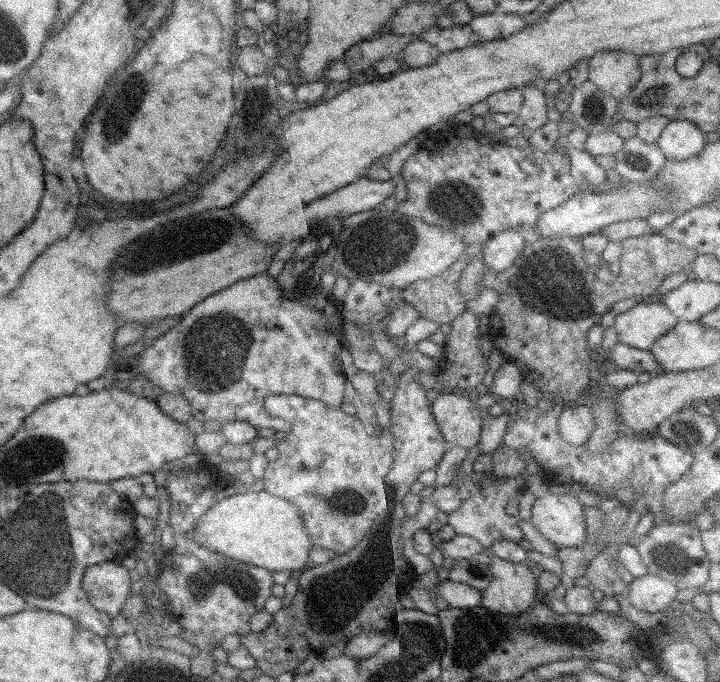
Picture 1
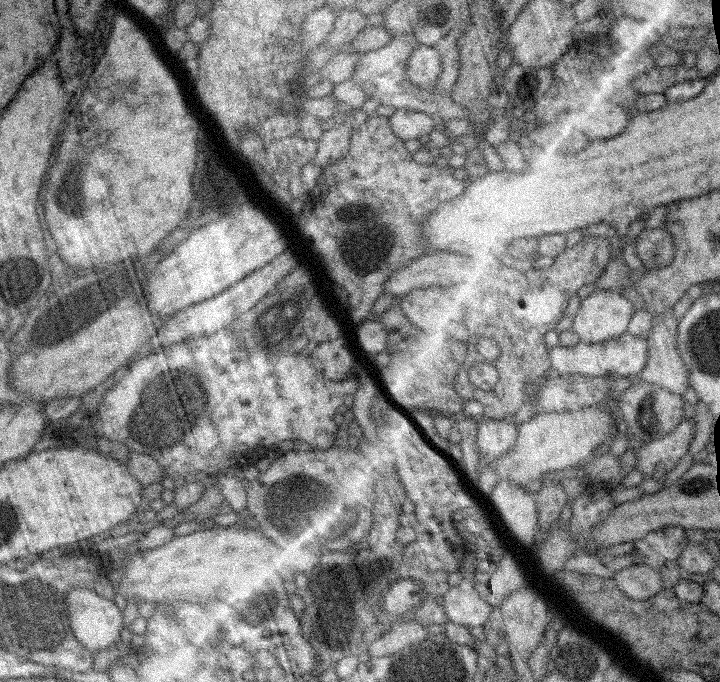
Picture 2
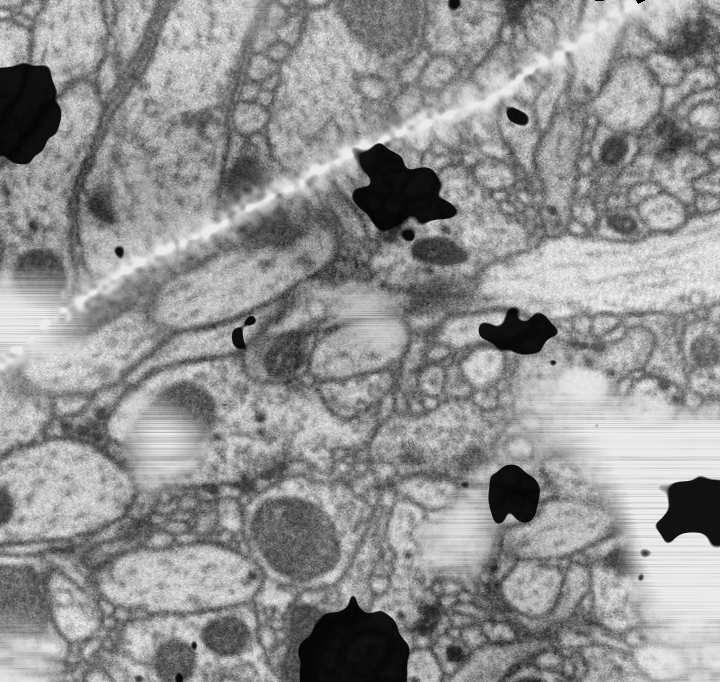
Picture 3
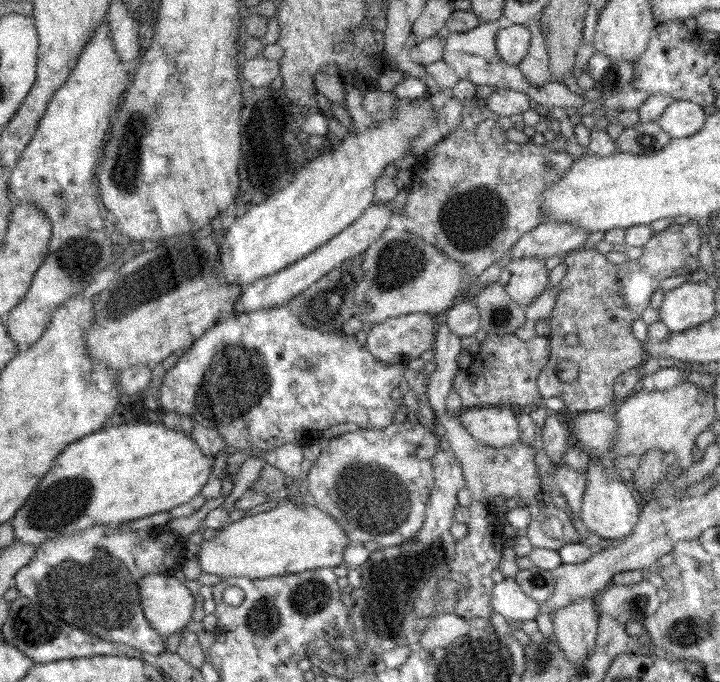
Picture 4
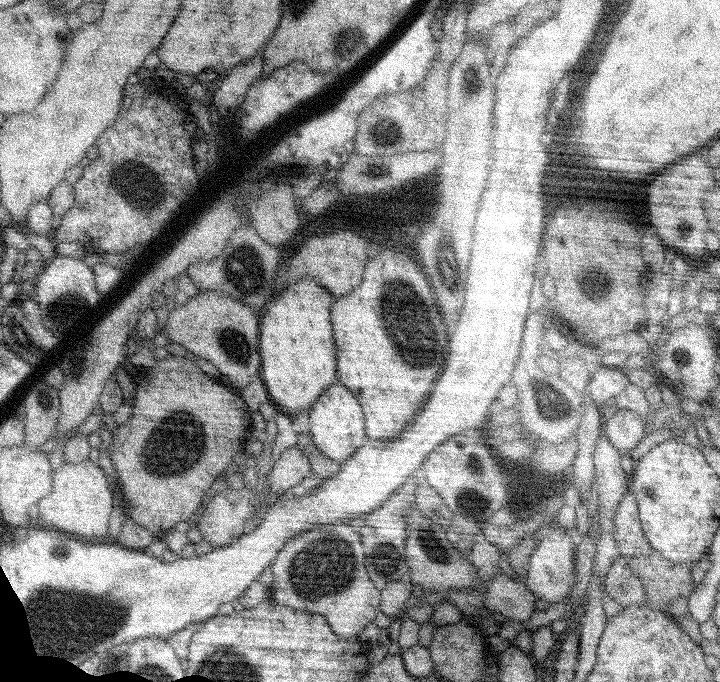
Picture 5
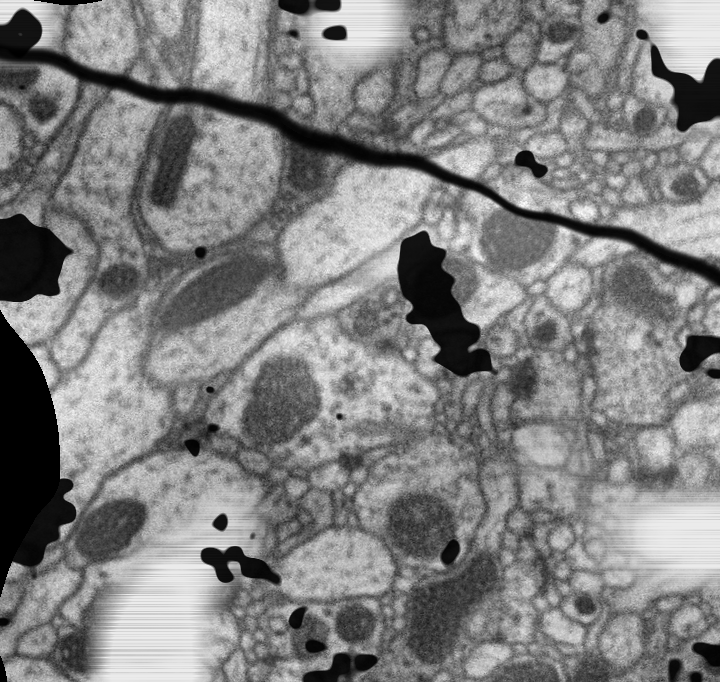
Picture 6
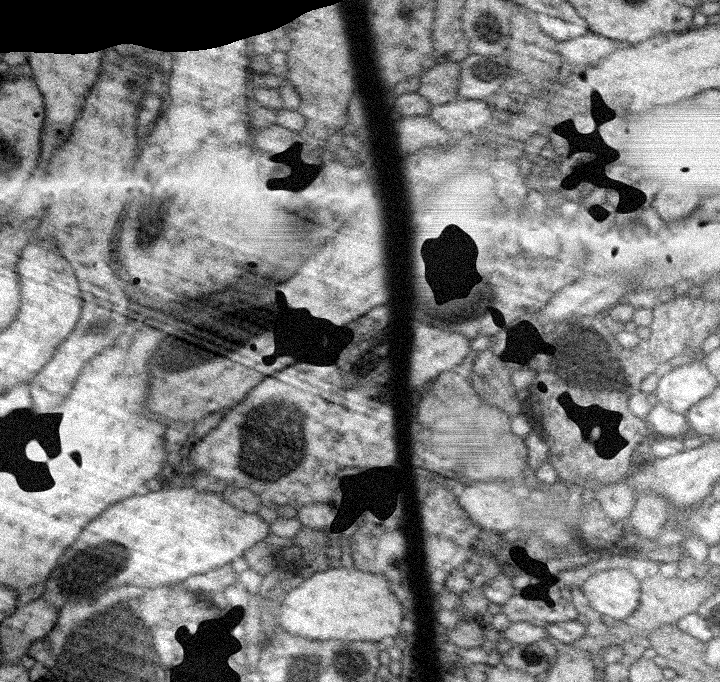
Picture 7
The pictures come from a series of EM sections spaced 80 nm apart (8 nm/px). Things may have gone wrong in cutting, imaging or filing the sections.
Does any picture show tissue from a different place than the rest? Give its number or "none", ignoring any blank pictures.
5

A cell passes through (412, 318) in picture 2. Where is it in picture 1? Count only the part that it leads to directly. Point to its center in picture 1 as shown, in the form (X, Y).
(498, 254)

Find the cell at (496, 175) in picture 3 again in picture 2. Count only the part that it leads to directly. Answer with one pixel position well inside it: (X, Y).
(409, 125)

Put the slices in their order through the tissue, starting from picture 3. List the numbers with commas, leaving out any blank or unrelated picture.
3, 2, 4, 6, 7, 1

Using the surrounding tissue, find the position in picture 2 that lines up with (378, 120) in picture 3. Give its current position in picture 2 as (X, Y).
(294, 74)

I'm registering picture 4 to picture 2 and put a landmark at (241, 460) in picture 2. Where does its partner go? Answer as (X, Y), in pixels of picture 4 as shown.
(298, 442)

